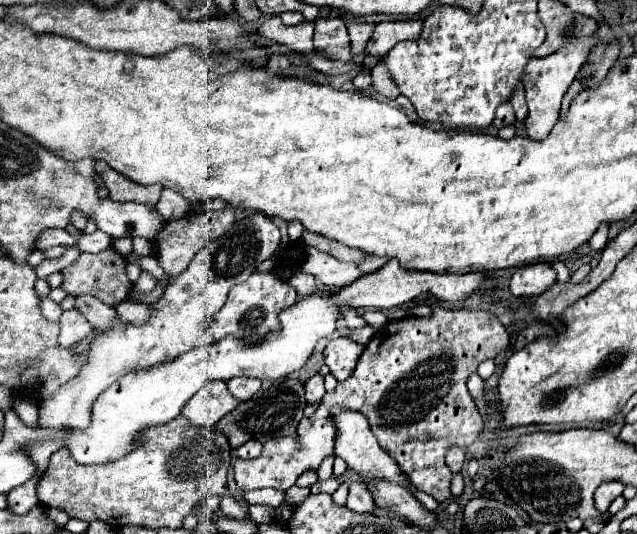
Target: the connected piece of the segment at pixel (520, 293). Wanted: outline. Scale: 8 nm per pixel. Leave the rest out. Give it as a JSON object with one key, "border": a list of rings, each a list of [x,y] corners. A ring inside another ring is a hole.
{"border":[[[550,264],[522,266],[510,280],[510,294],[516,298],[534,298],[556,282],[556,270]]]}

